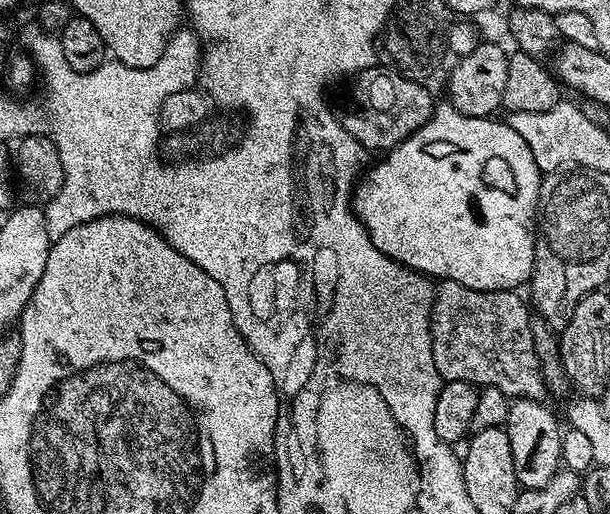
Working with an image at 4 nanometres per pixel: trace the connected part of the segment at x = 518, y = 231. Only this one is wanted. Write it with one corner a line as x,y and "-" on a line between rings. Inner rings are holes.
448,102
438,103
433,110
433,116
415,134
411,134
394,148
388,149
385,156
367,175
356,185
351,201
353,211
361,225
369,231
371,242
387,258
400,260
412,272
422,272
424,276
436,278
438,281
454,280
471,290
480,292
512,292
528,285
533,274
533,241
535,239
535,217
537,215
537,199
541,189
543,173
527,147
527,142
511,130
511,126
504,119
490,118
487,116
468,116
455,110

